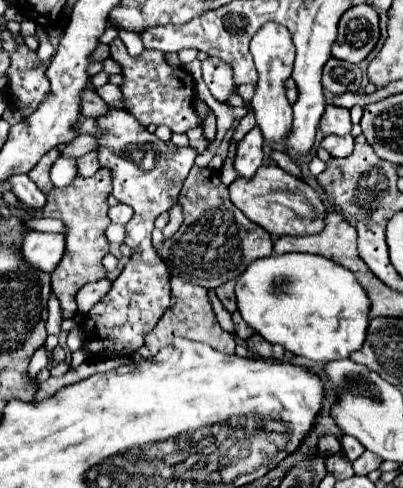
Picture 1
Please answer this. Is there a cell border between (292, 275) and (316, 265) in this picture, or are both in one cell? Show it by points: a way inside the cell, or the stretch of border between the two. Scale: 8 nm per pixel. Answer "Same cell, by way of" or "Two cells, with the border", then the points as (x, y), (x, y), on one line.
Same cell, by way of (304, 268)

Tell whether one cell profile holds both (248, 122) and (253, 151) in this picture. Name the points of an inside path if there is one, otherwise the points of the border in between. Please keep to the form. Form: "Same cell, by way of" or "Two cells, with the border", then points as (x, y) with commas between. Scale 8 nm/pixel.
Two cells, with the border (237, 144), (239, 144), (245, 138), (245, 135), (247, 135), (247, 133), (249, 133), (249, 131), (251, 131), (251, 129), (254, 129), (256, 126)

